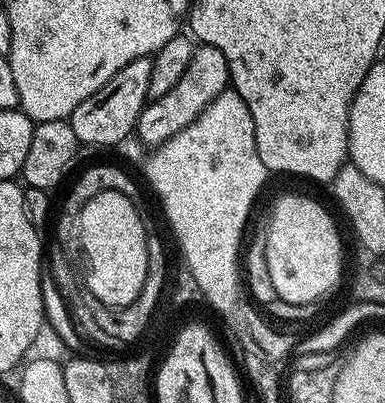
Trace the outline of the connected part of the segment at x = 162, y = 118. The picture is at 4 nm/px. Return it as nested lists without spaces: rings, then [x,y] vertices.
[[[198,44],[190,57],[190,62],[187,63],[186,70],[179,75],[179,81],[175,83],[175,87],[171,87],[171,91],[167,91],[167,95],[150,100],[146,104],[141,117],[137,120],[136,136],[141,136],[142,143],[149,145],[148,147],[161,145],[162,142],[174,137],[183,127],[191,124],[202,110],[219,96],[222,90],[230,88],[230,85],[229,68],[227,67],[227,59],[223,59],[223,51],[219,51],[219,47],[214,45]]]

